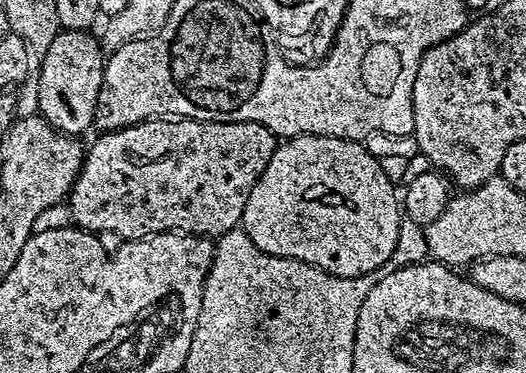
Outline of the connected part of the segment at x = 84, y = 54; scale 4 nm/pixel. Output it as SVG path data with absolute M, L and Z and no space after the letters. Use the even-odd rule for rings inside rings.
M63 30L49 44L48 50L41 54L43 63L40 66L38 63L37 66L38 113L54 130L68 136L85 133L97 118L99 89L103 86L105 54L100 43L96 39L95 43L91 36L90 33L82 30Z

